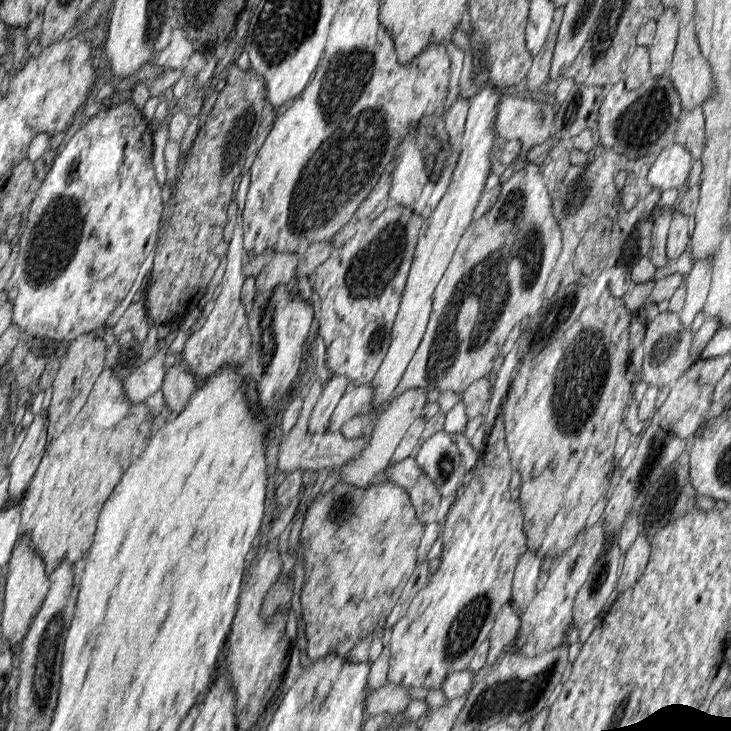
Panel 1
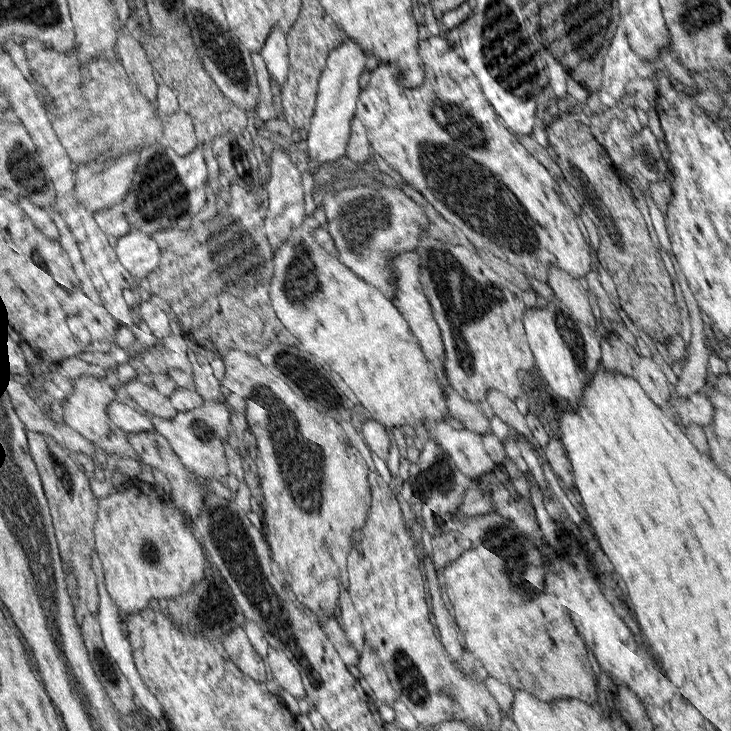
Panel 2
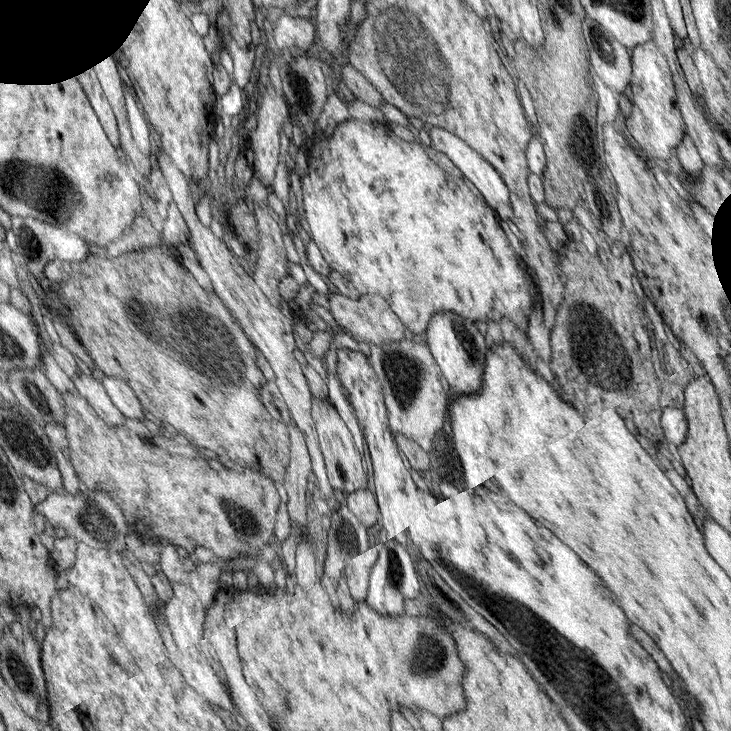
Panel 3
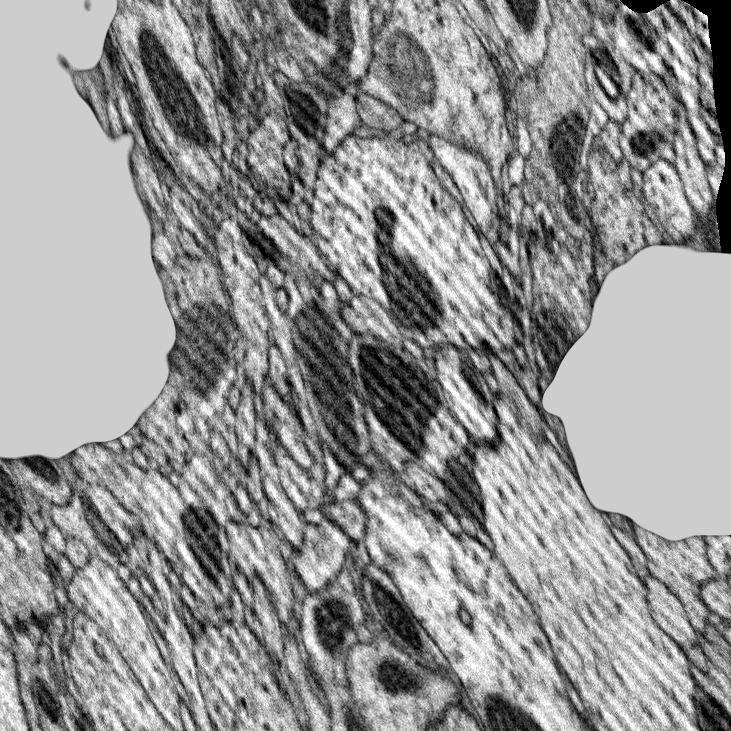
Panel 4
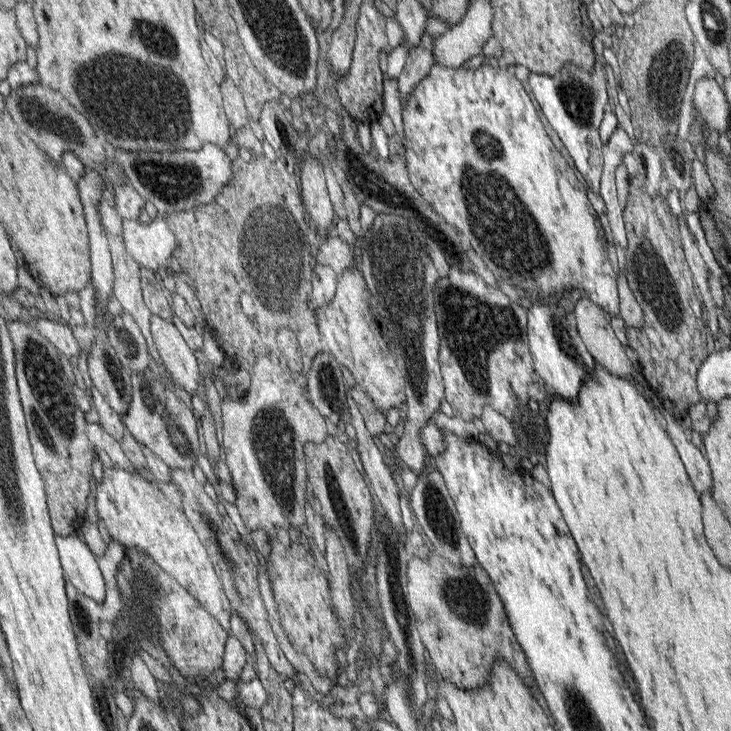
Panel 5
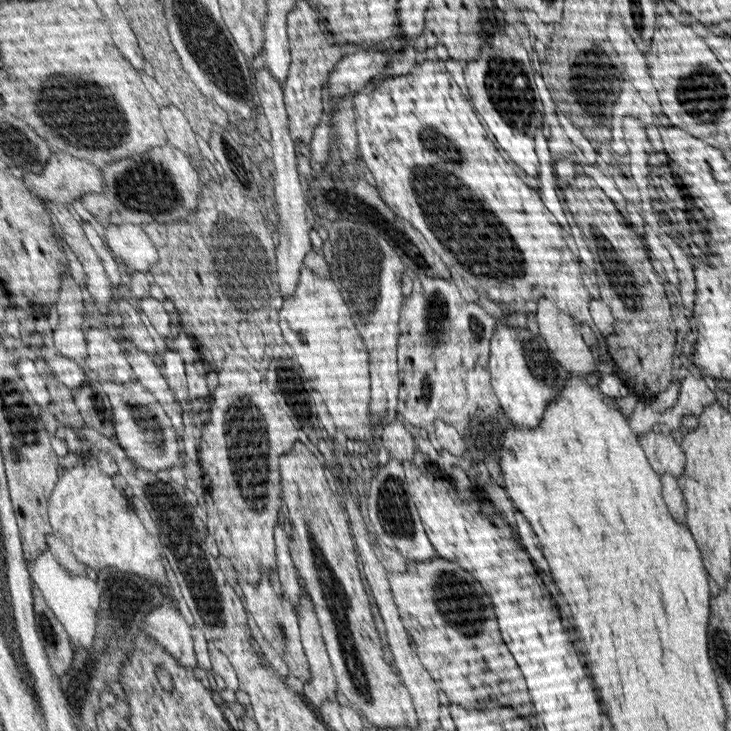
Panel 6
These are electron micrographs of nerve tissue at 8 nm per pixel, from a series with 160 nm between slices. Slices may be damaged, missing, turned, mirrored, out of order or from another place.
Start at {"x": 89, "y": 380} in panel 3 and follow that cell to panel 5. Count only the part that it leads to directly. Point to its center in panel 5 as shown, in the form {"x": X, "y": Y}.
{"x": 180, "y": 359}

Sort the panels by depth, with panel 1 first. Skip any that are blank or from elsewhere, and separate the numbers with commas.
1, 2, 6, 5, 4, 3

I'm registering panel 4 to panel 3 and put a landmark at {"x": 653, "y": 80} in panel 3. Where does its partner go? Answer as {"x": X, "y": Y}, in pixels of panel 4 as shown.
{"x": 661, "y": 115}

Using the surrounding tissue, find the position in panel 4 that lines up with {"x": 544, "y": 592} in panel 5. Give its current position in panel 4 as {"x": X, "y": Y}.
{"x": 494, "y": 650}

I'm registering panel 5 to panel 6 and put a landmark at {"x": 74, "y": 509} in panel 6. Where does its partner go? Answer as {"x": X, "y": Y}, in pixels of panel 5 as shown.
{"x": 93, "y": 483}

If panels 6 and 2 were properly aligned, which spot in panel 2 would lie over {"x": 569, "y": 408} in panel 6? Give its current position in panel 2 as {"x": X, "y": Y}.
{"x": 605, "y": 379}

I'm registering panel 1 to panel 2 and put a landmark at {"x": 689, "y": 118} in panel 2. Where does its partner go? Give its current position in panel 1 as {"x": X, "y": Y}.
{"x": 100, "y": 114}

